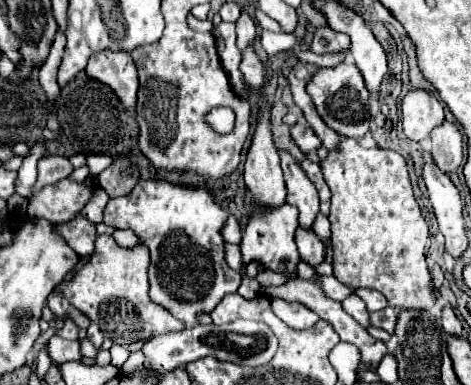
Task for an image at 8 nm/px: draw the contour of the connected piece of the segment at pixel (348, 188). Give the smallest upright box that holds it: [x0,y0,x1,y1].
[320,139,436,311]

